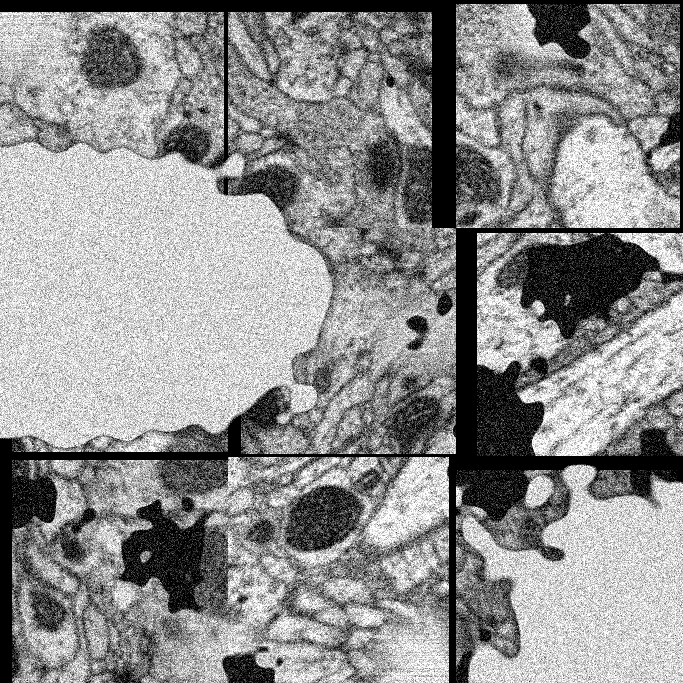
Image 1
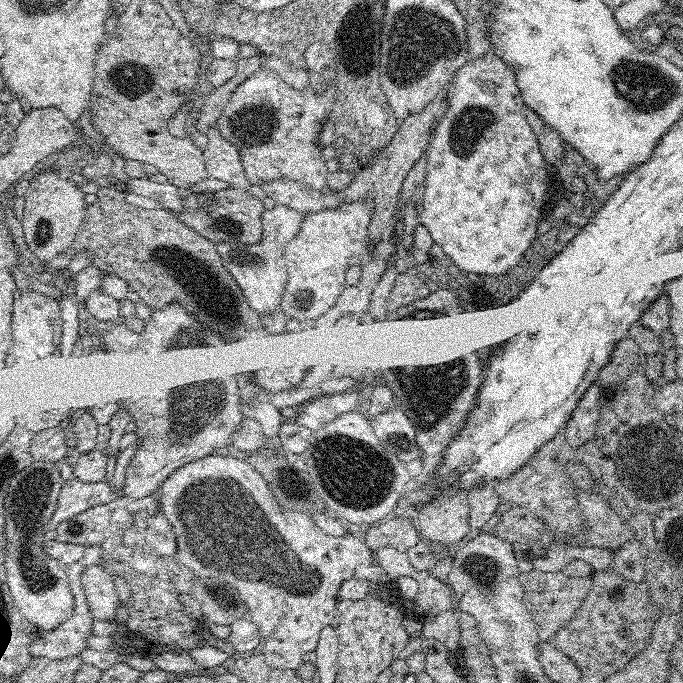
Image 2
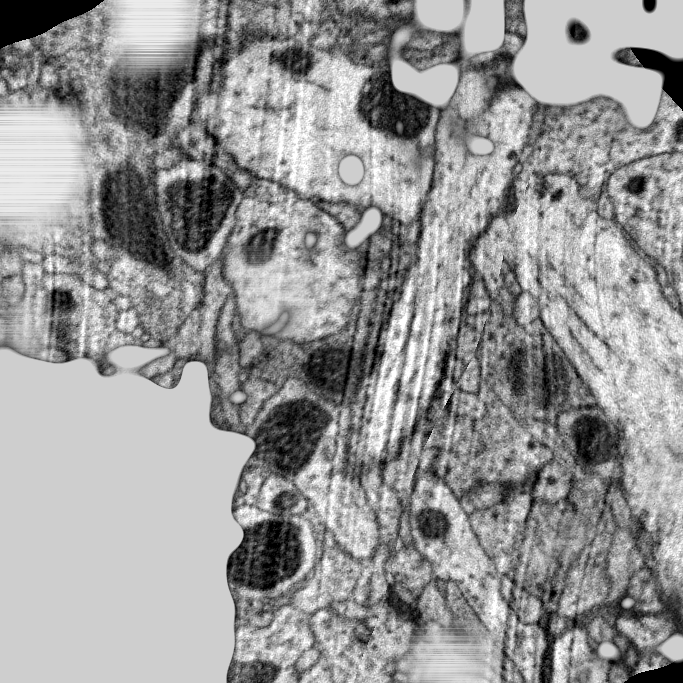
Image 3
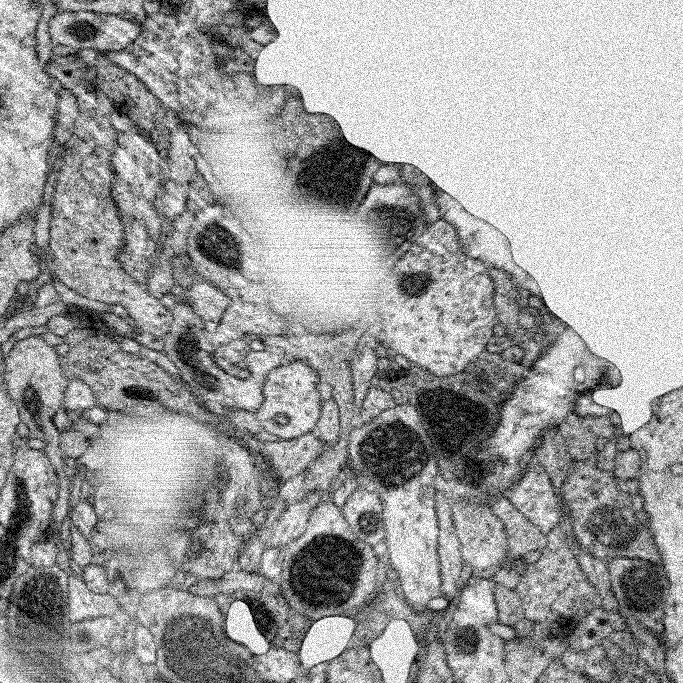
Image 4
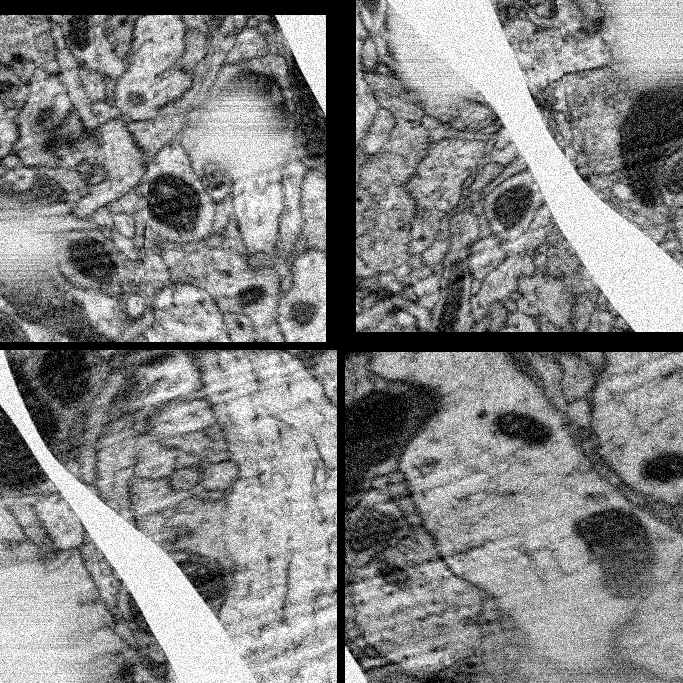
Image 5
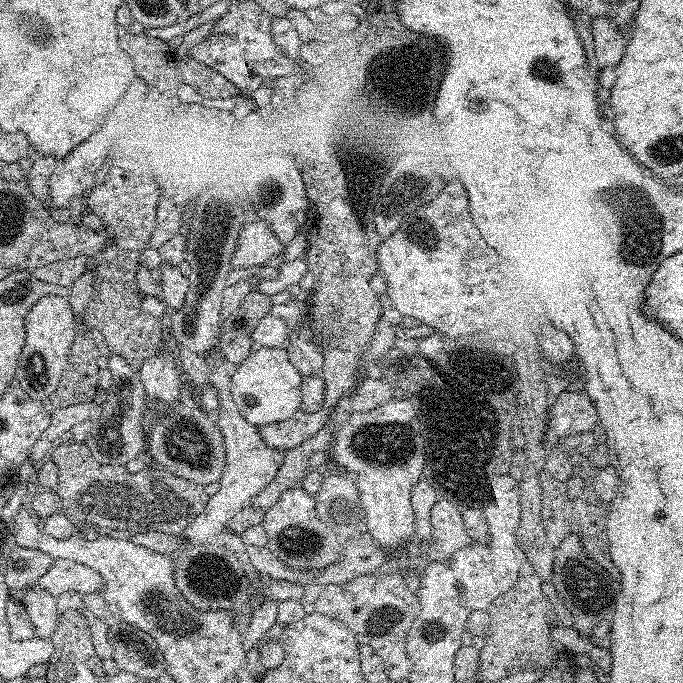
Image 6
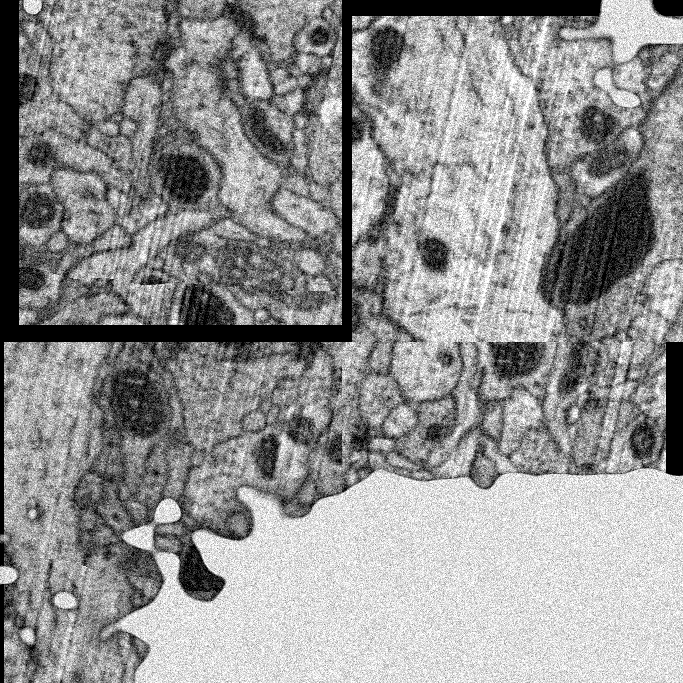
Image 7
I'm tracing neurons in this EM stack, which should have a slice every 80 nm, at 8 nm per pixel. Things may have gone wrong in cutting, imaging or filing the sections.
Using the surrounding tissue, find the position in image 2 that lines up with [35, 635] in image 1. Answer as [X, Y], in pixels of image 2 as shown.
[27, 604]

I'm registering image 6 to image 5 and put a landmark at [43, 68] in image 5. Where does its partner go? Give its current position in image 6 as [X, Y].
[155, 364]

